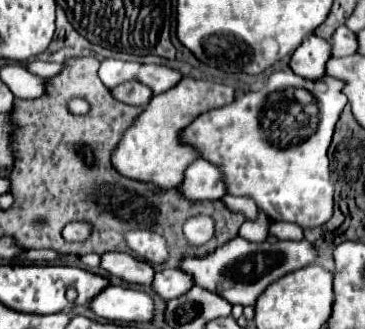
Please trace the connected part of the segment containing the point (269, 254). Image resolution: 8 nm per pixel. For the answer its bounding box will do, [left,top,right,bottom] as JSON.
[179,236,317,306]

